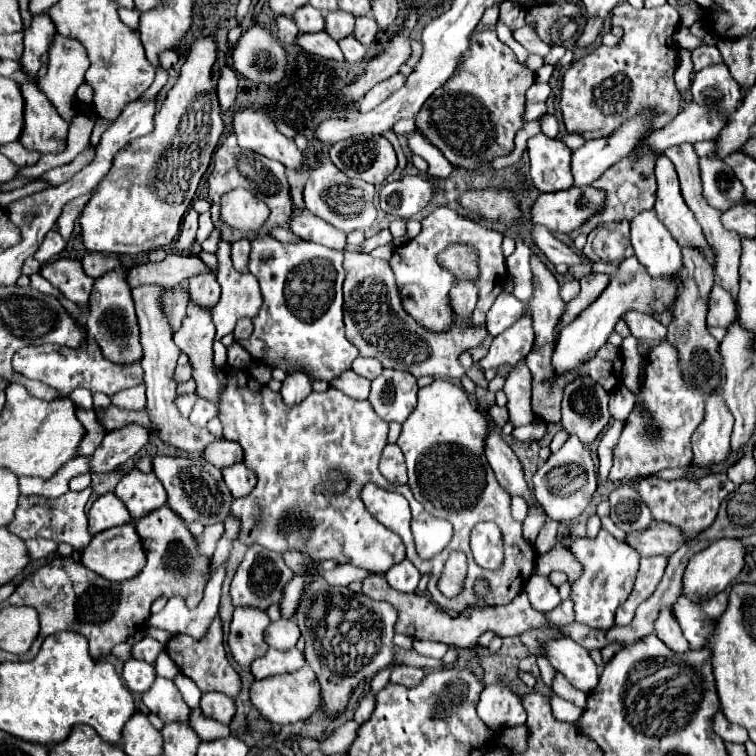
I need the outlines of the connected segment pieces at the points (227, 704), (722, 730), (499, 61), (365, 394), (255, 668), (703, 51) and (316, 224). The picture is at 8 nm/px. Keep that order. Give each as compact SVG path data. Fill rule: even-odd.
M209 692L209 694L203 694L201 698L201 710L205 716L215 718L217 722L229 726L229 722L235 716L235 702L233 698L223 696L219 692Z
M719 712L713 720L713 730L725 740L725 742L737 742L737 744L745 744L749 738L747 738L747 732L745 728L737 726L737 724L731 724L729 720L725 720L725 714Z
M495 30L489 32L479 32L471 38L471 46L469 52L465 52L465 56L461 56L461 62L457 66L457 72L439 88L433 92L433 96L425 102L425 106L421 108L421 112L417 114L417 128L419 132L433 142L443 154L445 158L457 166L457 168L479 168L483 162L491 162L493 158L499 156L507 156L513 152L513 138L515 134L525 126L523 114L525 114L525 90L535 82L535 74L517 64L515 54L507 48L507 44L503 44ZM457 140L457 144L461 146L461 152L453 150L453 142Z
M347 370L343 372L339 378L333 380L333 388L345 392L347 396L351 398L357 398L357 400L367 400L369 398L369 380L365 380L363 376L355 374L353 370Z
M269 648L265 656L257 658L251 664L251 672L257 680L261 680L261 678L267 678L267 676L275 676L275 674L295 672L303 666L305 666L305 658L297 648L291 648L291 652L281 652L281 650Z
M699 46L693 50L693 60L695 60L695 70L699 72L701 68L707 68L709 64L721 64L721 52L717 46Z
M301 212L291 218L289 228L303 240L311 240L317 244L323 244L327 248L345 250L347 246L347 234L339 228L333 228L331 224L325 224L325 220L313 216L311 212Z

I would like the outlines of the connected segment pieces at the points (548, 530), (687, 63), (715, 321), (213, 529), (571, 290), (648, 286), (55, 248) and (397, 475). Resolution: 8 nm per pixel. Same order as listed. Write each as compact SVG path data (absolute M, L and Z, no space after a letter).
M545 516L545 524L543 524L543 528L539 530L539 536L537 536L537 542L535 542L535 548L537 548L539 552L551 550L551 548L555 546L555 542L557 542L557 528L559 528L559 524L557 524L555 520L549 520L549 518Z
M679 48L679 66L677 66L677 70L675 70L675 84L677 84L677 90L679 90L679 92L683 92L683 90L689 88L691 76L693 76L691 50Z
M715 284L709 294L707 324L729 328L729 324L733 324L735 318L737 318L737 304L735 304L733 296L729 296L729 292L725 292L725 288Z
M213 524L213 526L207 526L205 532L201 536L197 536L197 544L199 544L199 552L205 554L205 556L211 556L215 552L215 546L219 542L219 538L223 536L225 532L225 526L223 524Z
M573 278L573 280L567 280L561 284L561 298L565 302L569 302L571 298L575 298L579 294L579 282Z
M635 256L625 258L619 266L619 270L611 276L607 288L601 292L601 296L587 308L583 310L569 326L565 326L561 330L559 342L555 346L553 358L551 358L551 368L557 376L567 374L571 370L577 370L581 364L589 362L597 350L607 342L607 336L613 332L615 322L629 312L631 308L643 314L653 314L653 312L663 312L667 308L671 308L675 294L679 288L679 278L661 278L661 280L653 280L645 268L637 262Z
M53 228L53 230L45 236L41 248L33 254L33 258L39 260L41 264L45 264L45 262L49 262L51 258L55 258L63 248L65 248L65 242L63 242L63 238L61 238L61 236L55 232L55 228Z
M387 444L383 448L379 468L391 484L407 484L407 468L403 462L403 452L397 444Z

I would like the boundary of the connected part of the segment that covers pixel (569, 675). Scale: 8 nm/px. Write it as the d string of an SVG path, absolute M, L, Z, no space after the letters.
M569 638L549 640L545 646L545 656L555 670L559 670L573 688L581 692L593 692L599 684L599 668L589 656L589 650Z

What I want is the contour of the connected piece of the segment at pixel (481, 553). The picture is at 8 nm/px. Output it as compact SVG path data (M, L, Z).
M481 522L471 532L471 552L479 566L497 570L504 558L501 532L493 522Z

